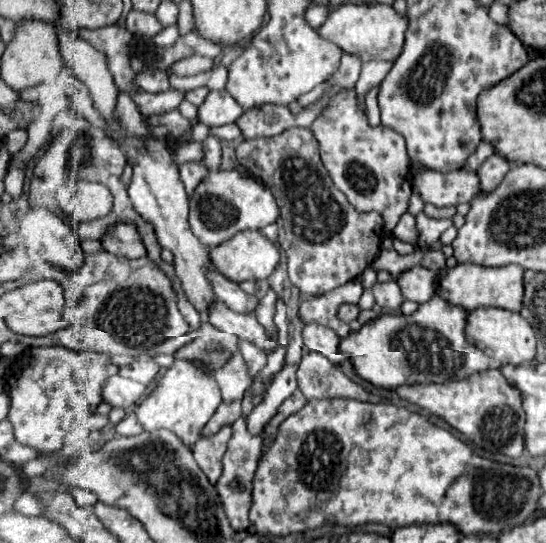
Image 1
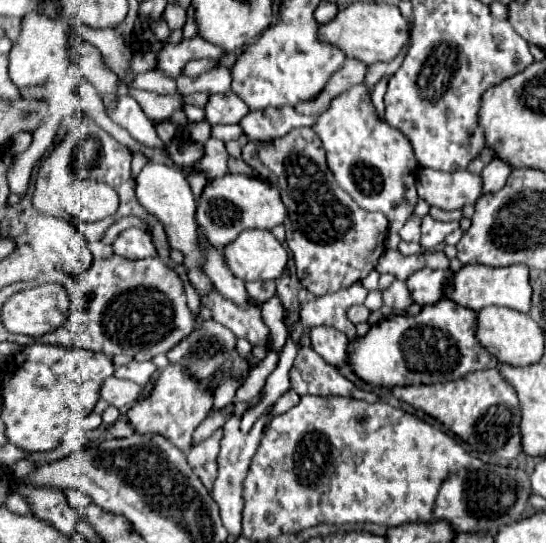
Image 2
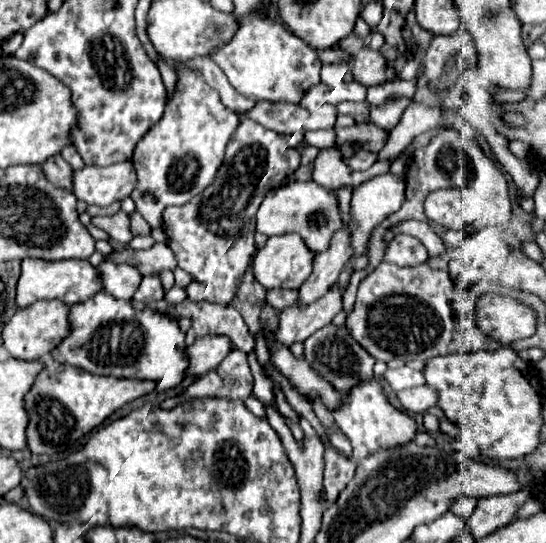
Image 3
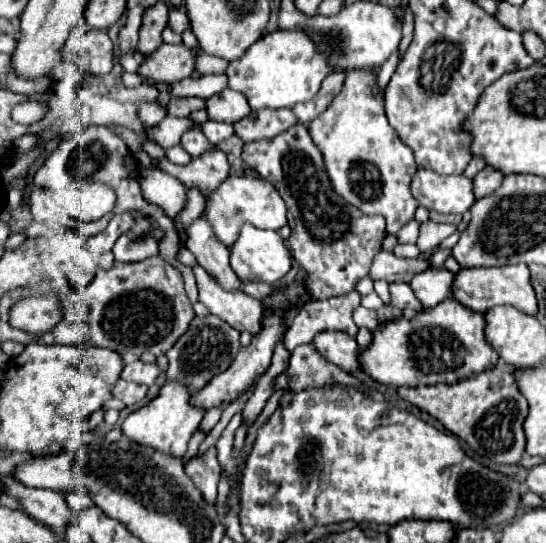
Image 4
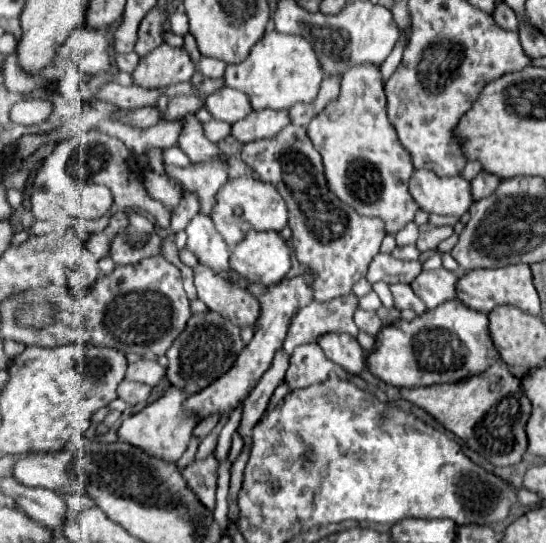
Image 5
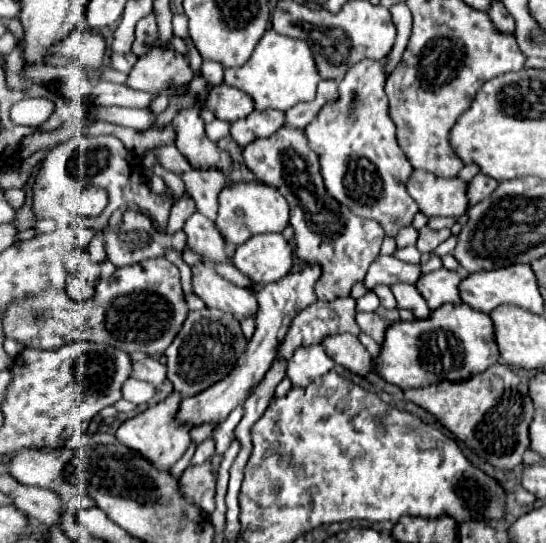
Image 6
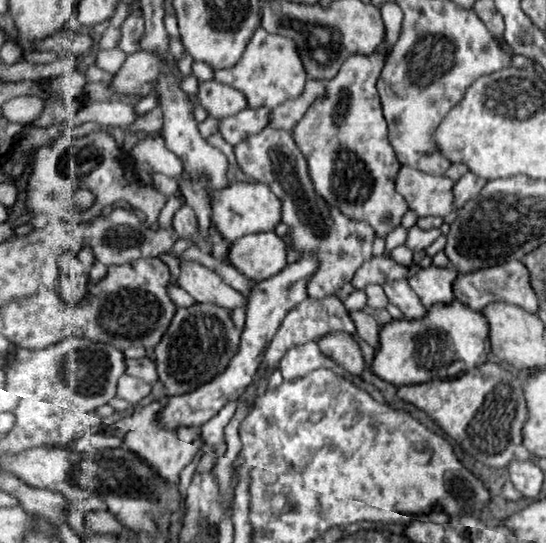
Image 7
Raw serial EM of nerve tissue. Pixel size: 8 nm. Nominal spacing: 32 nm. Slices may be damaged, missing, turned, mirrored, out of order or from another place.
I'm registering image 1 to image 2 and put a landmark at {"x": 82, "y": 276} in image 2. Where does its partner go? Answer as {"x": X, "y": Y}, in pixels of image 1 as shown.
{"x": 76, "y": 276}

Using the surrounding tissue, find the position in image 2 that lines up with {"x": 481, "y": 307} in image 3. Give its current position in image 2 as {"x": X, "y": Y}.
{"x": 60, "y": 301}

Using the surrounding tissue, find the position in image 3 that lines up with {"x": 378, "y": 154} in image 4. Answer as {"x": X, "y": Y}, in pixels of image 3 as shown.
{"x": 171, "y": 148}

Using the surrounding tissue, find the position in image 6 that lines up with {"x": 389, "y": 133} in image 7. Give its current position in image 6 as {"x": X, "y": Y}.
{"x": 398, "y": 135}

